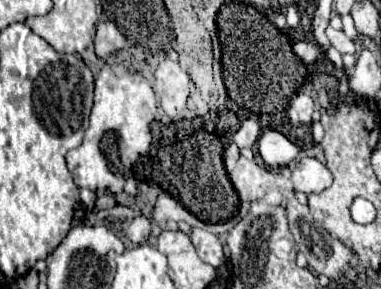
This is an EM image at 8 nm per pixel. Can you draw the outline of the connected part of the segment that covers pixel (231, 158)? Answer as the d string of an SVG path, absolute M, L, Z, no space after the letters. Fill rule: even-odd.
M231 143L228 147L225 148L223 159L228 173L230 173L230 171L236 167L239 156L240 151L235 143Z

